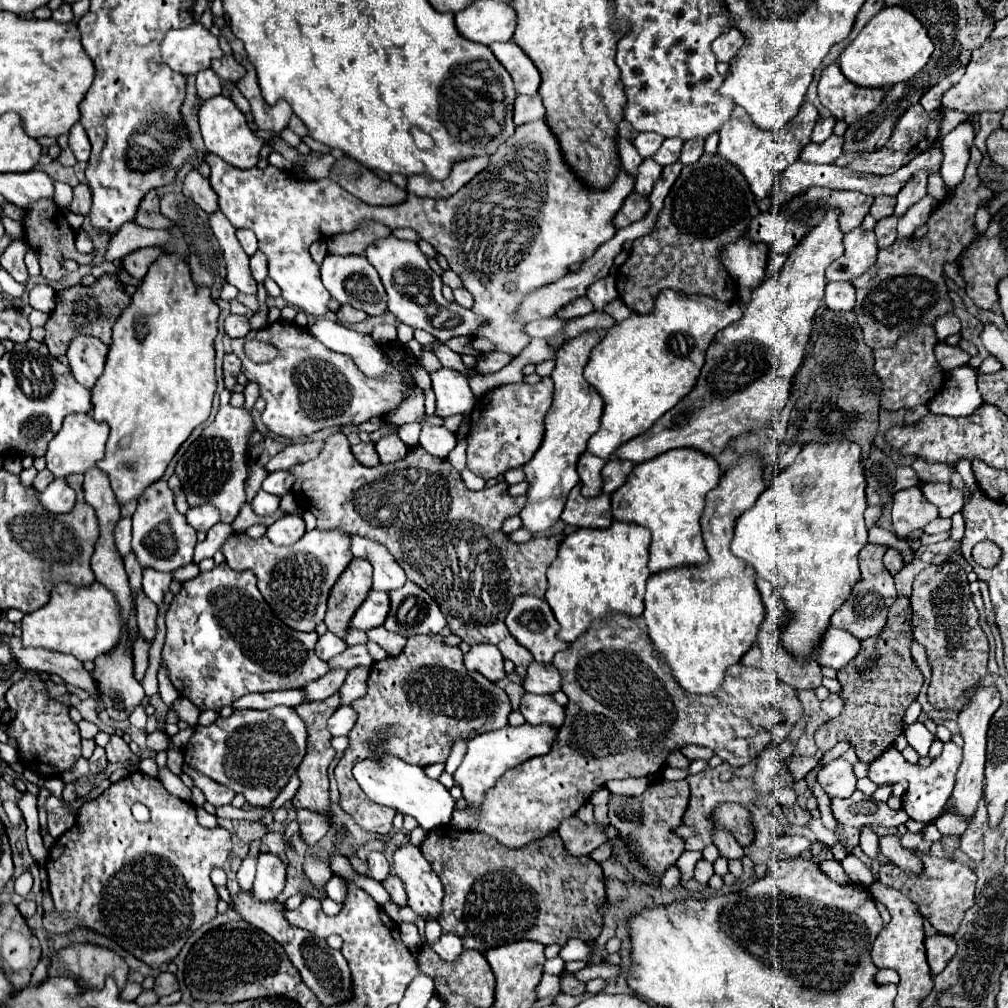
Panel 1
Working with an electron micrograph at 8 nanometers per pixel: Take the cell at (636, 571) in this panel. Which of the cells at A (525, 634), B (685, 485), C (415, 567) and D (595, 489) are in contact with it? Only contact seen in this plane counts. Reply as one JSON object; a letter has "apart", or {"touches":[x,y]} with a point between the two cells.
{"A":{"touches":[557,622]},"B":{"touches":[649,544]},"C":{"touches":[549,566]},"D":"apart"}

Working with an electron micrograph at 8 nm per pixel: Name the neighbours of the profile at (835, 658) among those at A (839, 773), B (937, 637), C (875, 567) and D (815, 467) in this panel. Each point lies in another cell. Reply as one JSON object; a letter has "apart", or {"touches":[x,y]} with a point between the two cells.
{"A":"apart","B":"apart","C":{"touches":[853,635]},"D":{"touches":[820,642]}}

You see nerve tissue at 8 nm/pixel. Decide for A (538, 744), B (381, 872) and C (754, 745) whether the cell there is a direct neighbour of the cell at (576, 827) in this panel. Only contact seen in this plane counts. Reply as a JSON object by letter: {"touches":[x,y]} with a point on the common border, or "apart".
{"A":"apart","B":"apart","C":{"touches":[563,820]}}

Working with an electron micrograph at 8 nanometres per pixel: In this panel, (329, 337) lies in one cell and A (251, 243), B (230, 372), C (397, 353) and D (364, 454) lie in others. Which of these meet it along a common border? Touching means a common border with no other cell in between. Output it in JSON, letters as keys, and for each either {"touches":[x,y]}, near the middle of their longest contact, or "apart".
{"A":"apart","B":"apart","C":{"touches":[352,357]},"D":"apart"}

